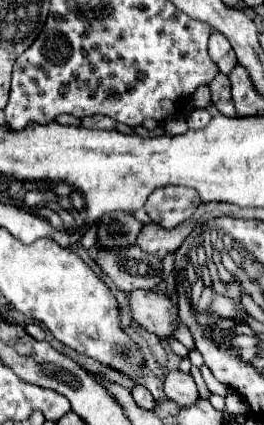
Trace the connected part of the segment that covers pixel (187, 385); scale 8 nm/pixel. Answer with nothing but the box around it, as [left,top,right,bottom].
[164,371,198,407]

